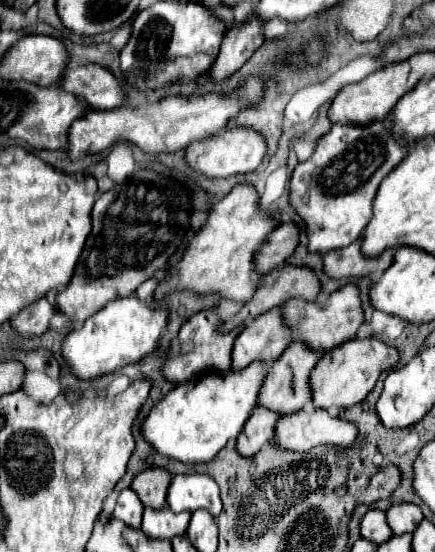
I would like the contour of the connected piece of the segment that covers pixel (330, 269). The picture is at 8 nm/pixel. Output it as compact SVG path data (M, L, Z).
M354 241L344 249L326 253L322 259L324 273L334 279L342 279L342 277L360 279L366 275L378 277L382 271L386 271L392 265L392 251L384 251L378 259L368 259L368 257L362 257L362 251L358 245L360 241Z

